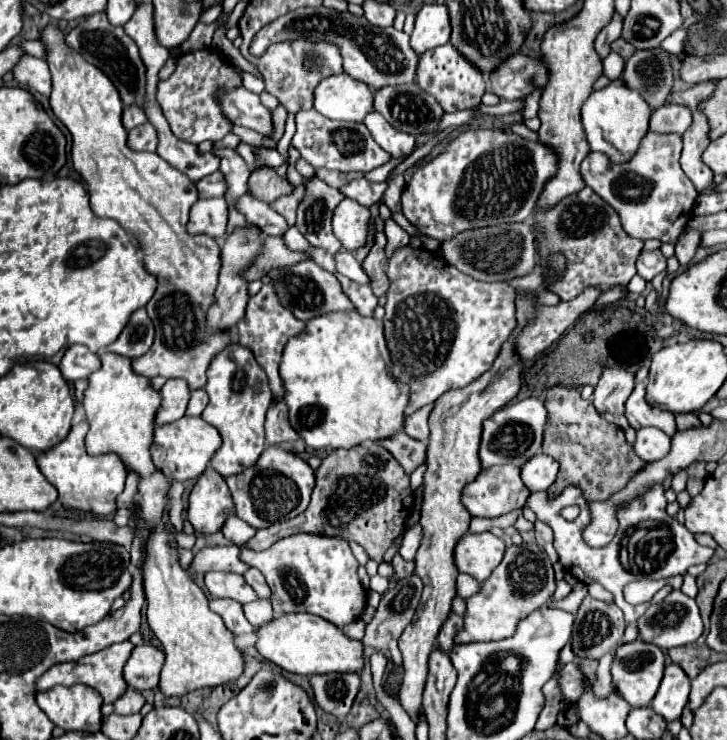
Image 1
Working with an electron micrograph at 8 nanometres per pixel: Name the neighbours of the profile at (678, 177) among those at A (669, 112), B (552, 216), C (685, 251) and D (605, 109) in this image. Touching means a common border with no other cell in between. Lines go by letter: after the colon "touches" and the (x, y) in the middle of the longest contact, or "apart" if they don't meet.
A: touches (665, 133)
B: touches (617, 213)
C: touches (680, 236)
D: touches (626, 160)

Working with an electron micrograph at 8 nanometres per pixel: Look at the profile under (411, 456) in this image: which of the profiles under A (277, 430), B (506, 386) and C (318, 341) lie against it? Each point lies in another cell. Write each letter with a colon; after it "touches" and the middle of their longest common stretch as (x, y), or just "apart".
A: apart
B: touches (426, 452)
C: touches (385, 438)

